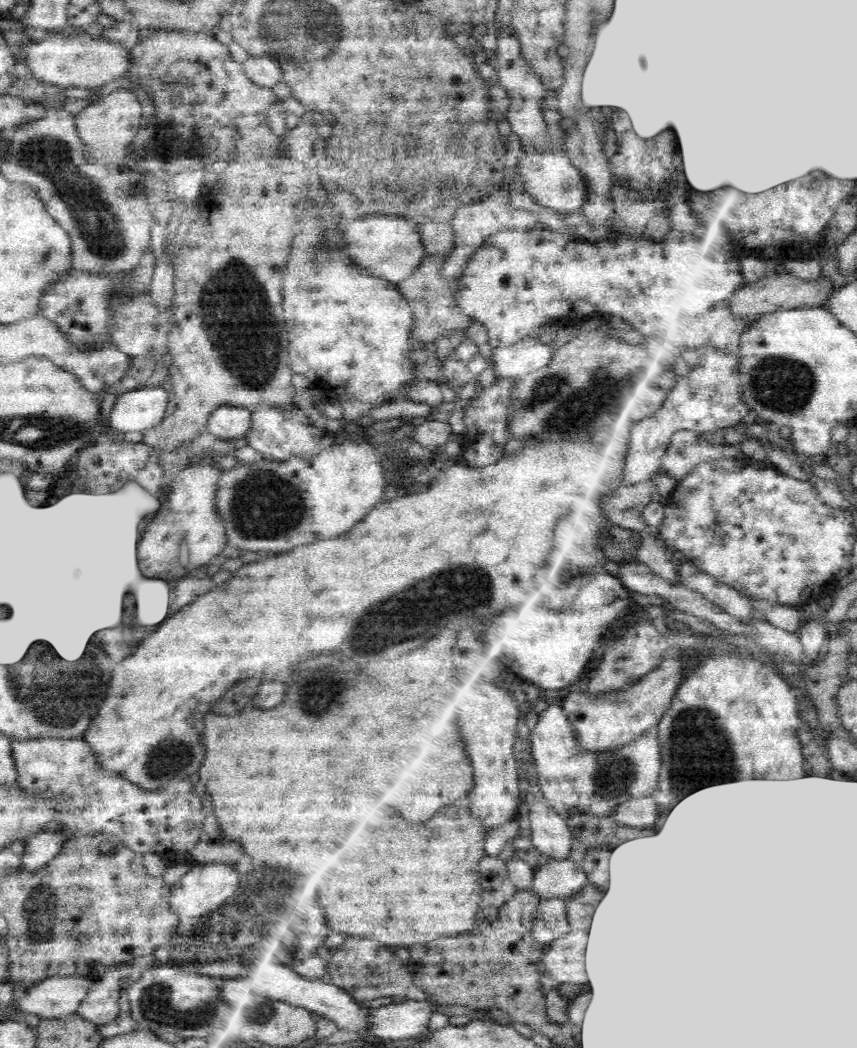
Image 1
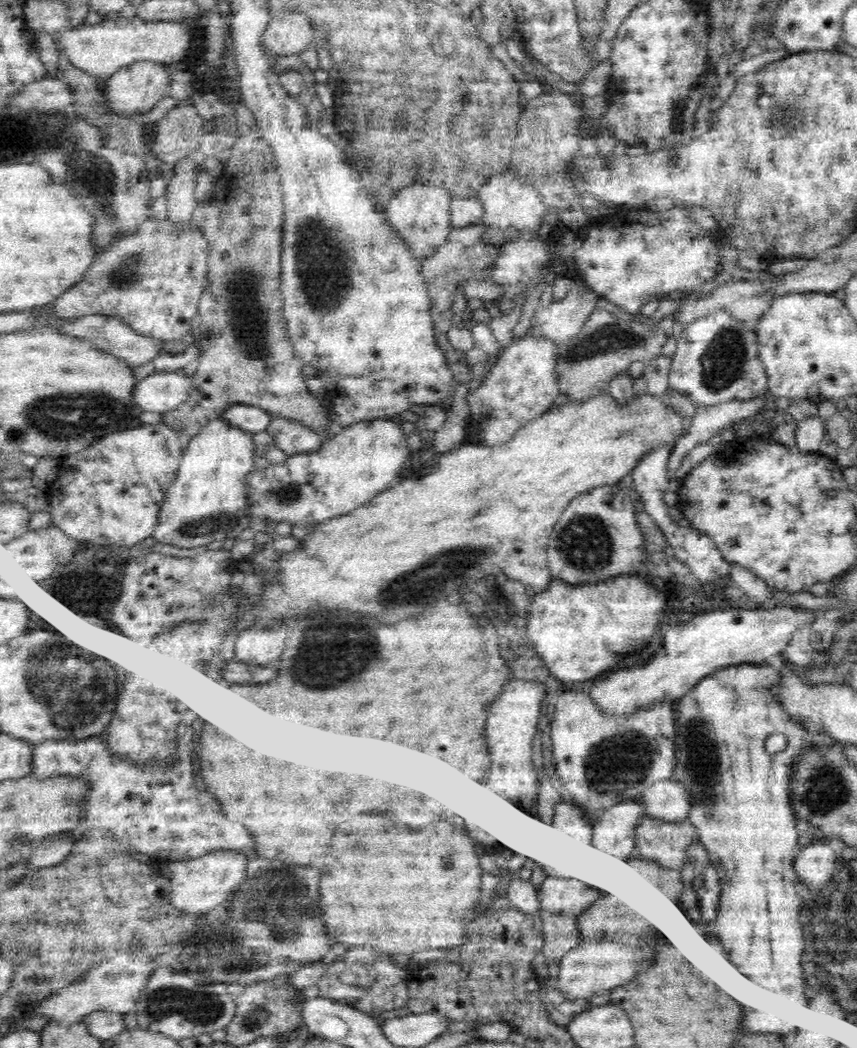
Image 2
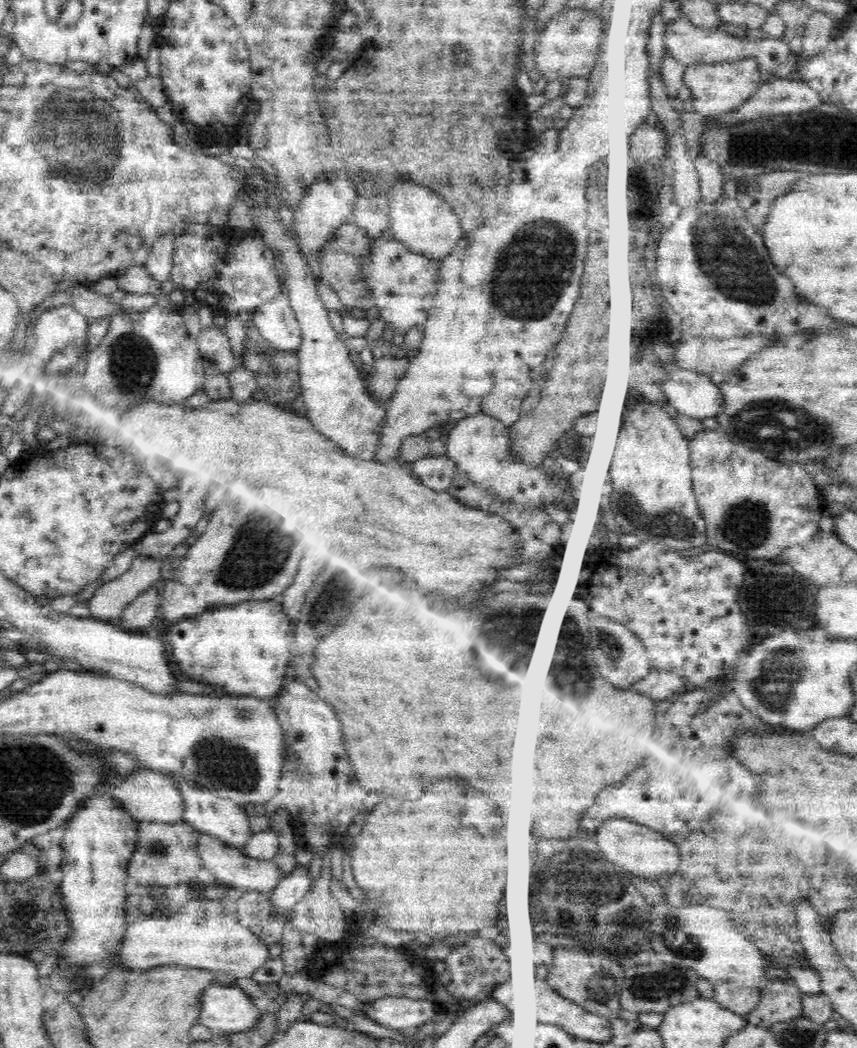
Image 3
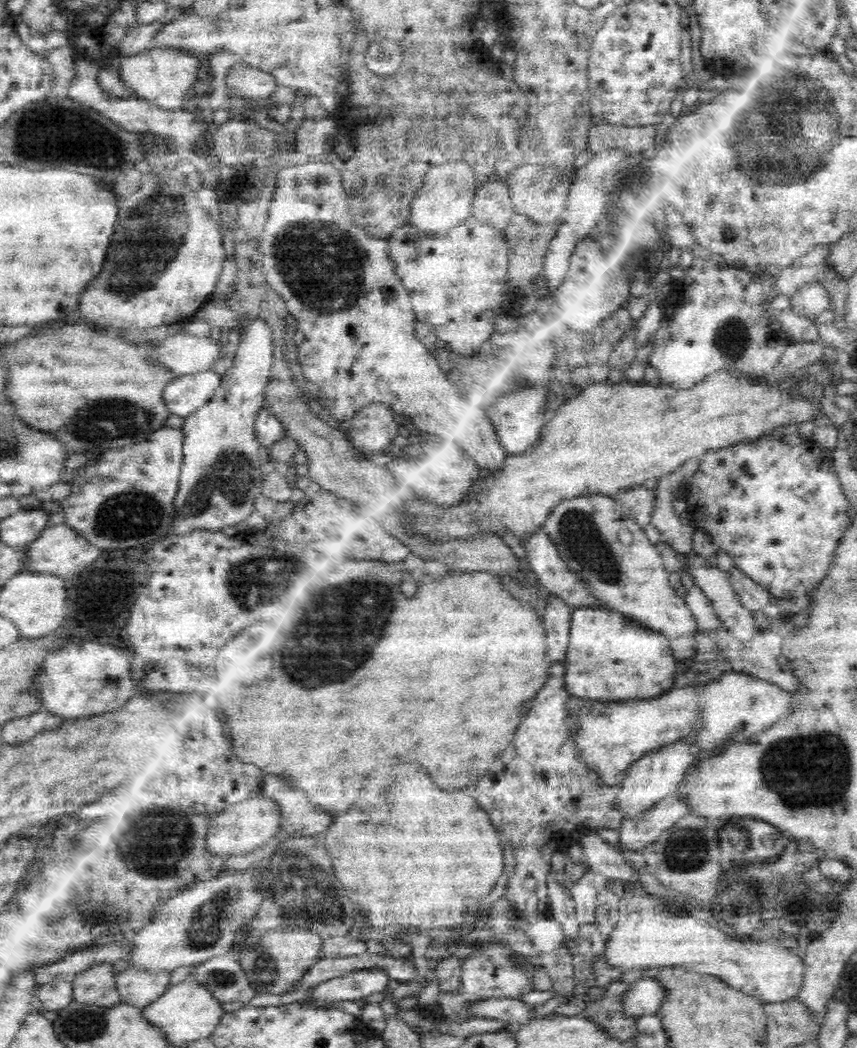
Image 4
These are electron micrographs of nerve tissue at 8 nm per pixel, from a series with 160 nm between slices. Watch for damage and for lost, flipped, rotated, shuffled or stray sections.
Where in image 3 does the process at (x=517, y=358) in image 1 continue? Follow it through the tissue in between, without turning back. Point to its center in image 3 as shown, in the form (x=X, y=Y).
(x=274, y=321)

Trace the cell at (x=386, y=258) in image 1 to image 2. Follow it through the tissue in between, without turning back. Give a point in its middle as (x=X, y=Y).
(x=423, y=215)

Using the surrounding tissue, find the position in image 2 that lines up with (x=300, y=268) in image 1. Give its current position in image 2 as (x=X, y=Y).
(x=309, y=252)

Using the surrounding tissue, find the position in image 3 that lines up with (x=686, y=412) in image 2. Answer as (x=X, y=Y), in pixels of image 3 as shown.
(x=176, y=431)

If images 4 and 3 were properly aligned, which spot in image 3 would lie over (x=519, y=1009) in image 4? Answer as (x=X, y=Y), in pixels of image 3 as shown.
(x=334, y=1011)

